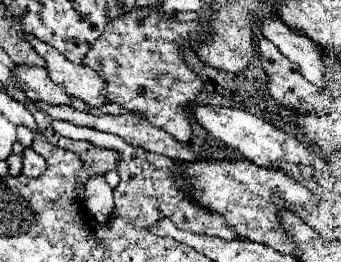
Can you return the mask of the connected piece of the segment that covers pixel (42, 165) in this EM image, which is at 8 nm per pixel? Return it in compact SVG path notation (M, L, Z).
M25 148L23 158L25 158L25 162L23 162L21 174L29 176L29 178L39 178L47 170L47 162L33 148Z

